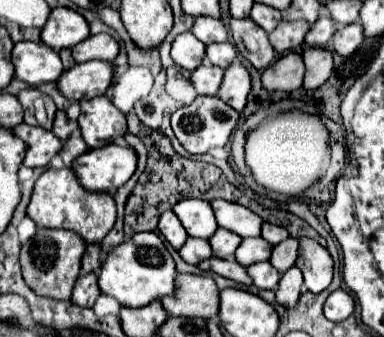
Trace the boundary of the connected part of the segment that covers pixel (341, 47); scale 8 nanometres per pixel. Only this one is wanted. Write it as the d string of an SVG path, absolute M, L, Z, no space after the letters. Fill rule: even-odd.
M354 22L336 30L334 36L334 52L340 56L350 56L360 44L364 42L364 28L362 24Z

